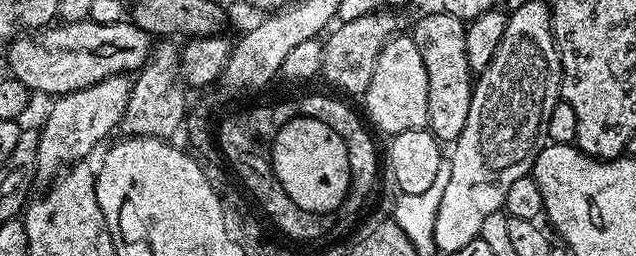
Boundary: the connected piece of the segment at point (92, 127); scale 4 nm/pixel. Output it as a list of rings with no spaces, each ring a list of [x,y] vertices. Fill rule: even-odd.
[[[126,75],[109,77],[97,81],[94,85],[78,89],[75,93],[59,96],[55,100],[58,102],[51,107],[46,127],[41,128],[38,139],[36,177],[39,182],[53,182],[67,167],[86,159],[113,129],[115,132],[121,126],[122,116],[130,98],[131,84],[131,78]]]

